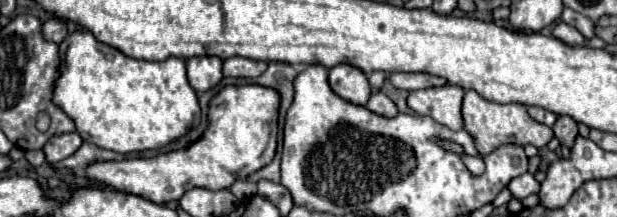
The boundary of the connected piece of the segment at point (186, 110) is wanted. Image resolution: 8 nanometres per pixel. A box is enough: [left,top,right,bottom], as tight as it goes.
[53,30,201,154]

